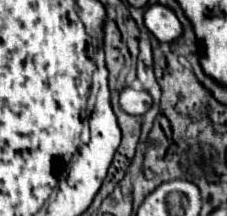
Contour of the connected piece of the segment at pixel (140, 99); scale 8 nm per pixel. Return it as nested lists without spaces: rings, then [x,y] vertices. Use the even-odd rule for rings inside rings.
[[[125,87],[121,91],[119,105],[129,115],[143,115],[147,111],[147,107],[151,107],[151,95],[147,95],[147,91],[143,91],[143,89]]]

